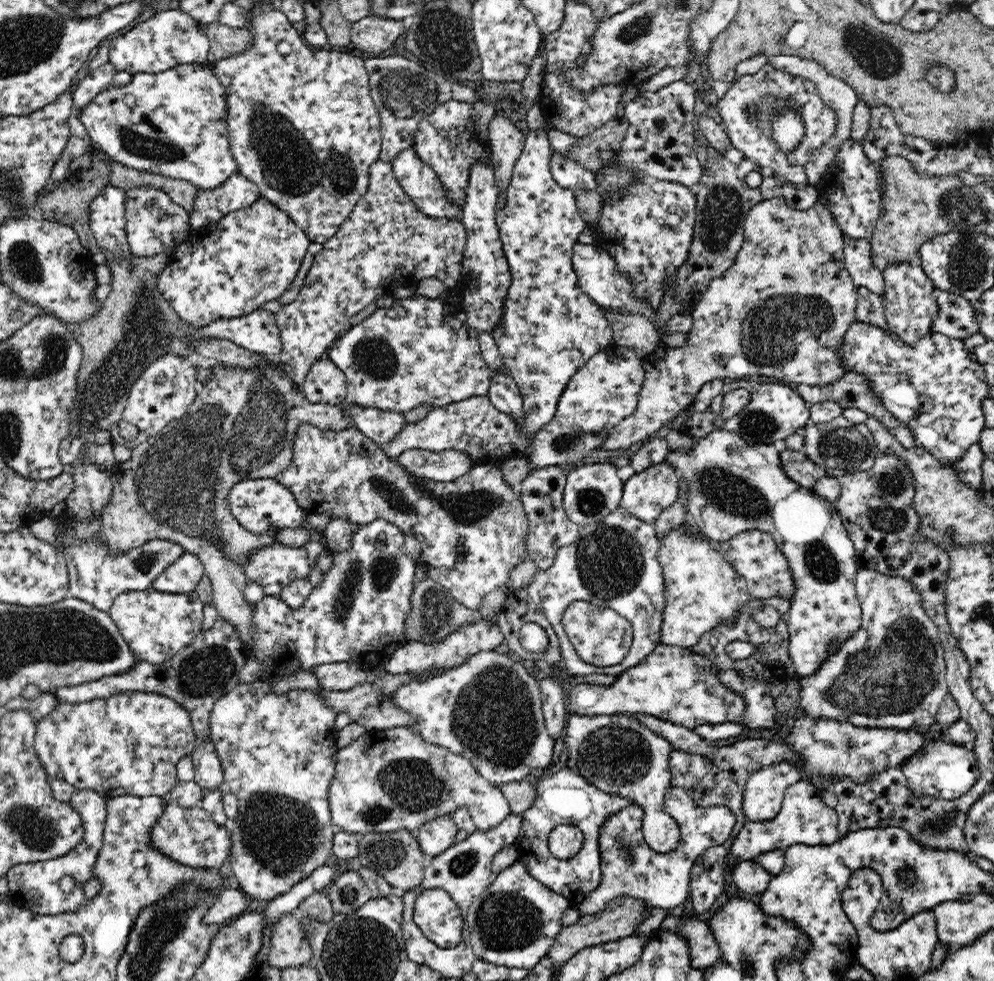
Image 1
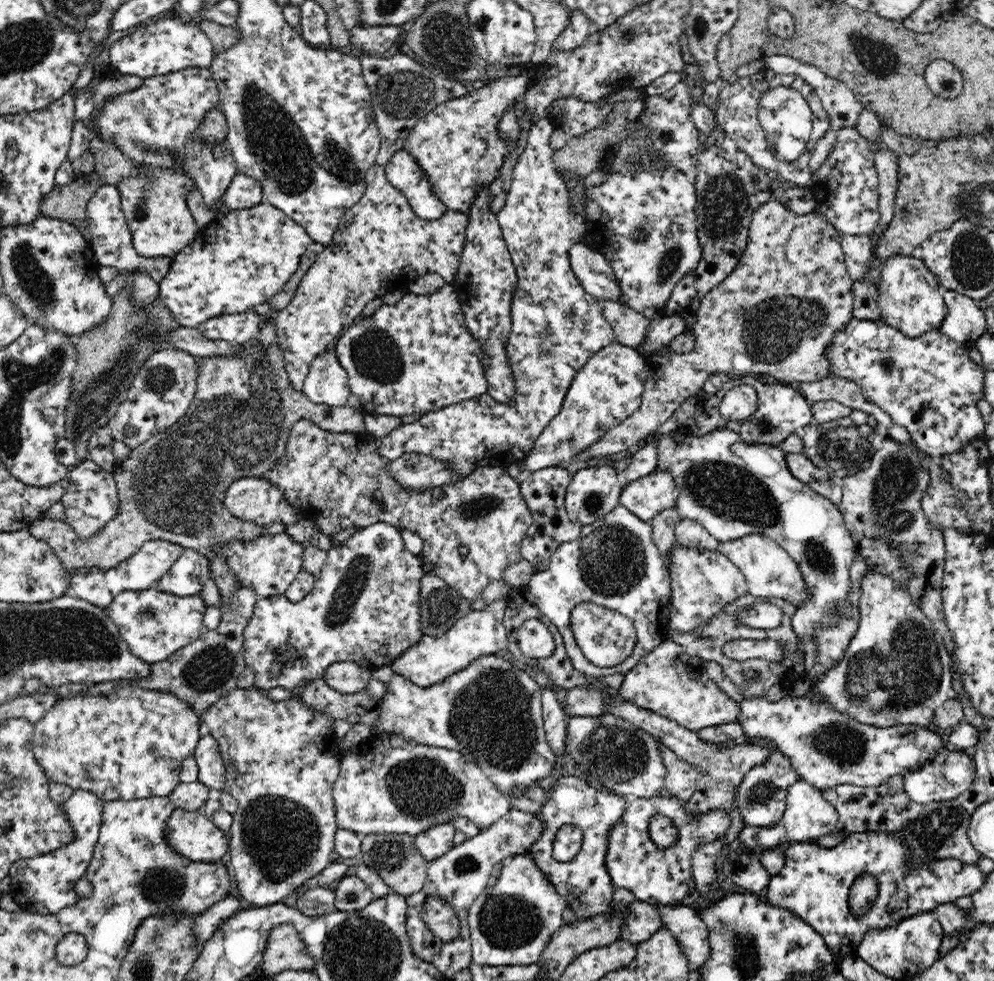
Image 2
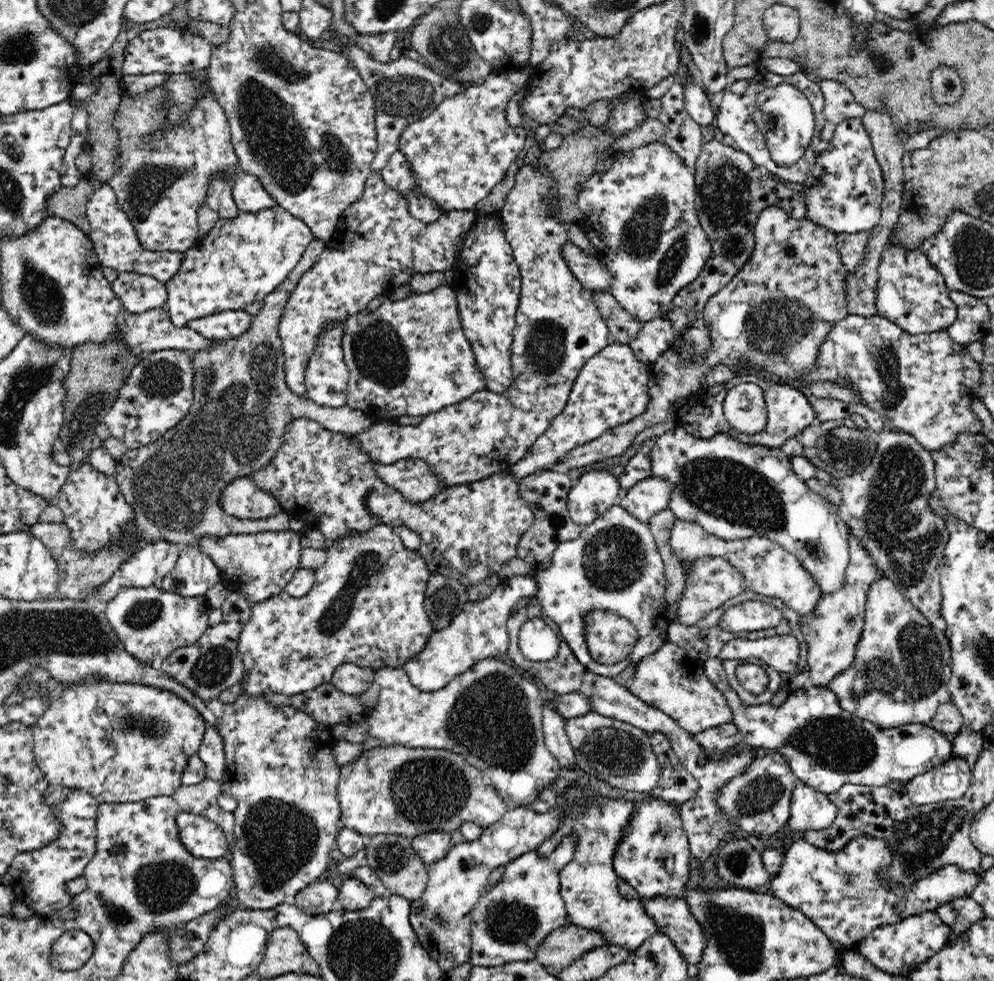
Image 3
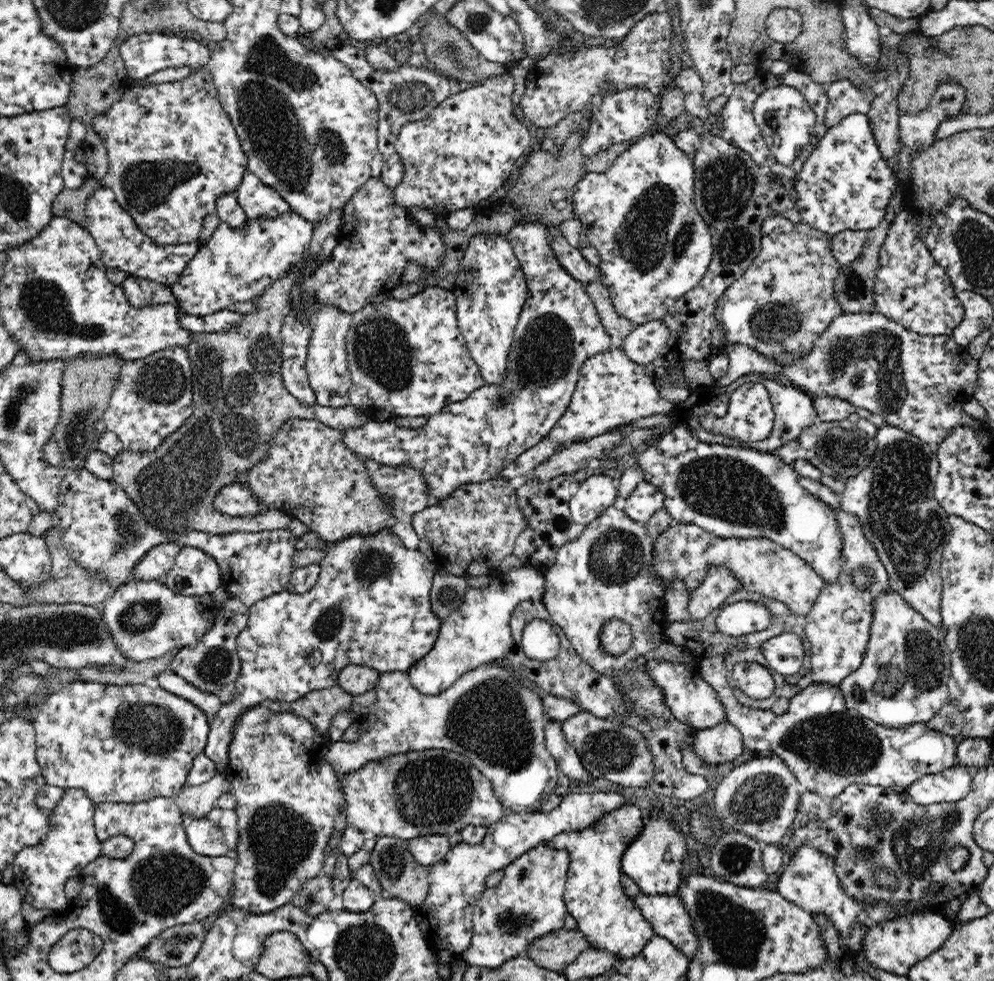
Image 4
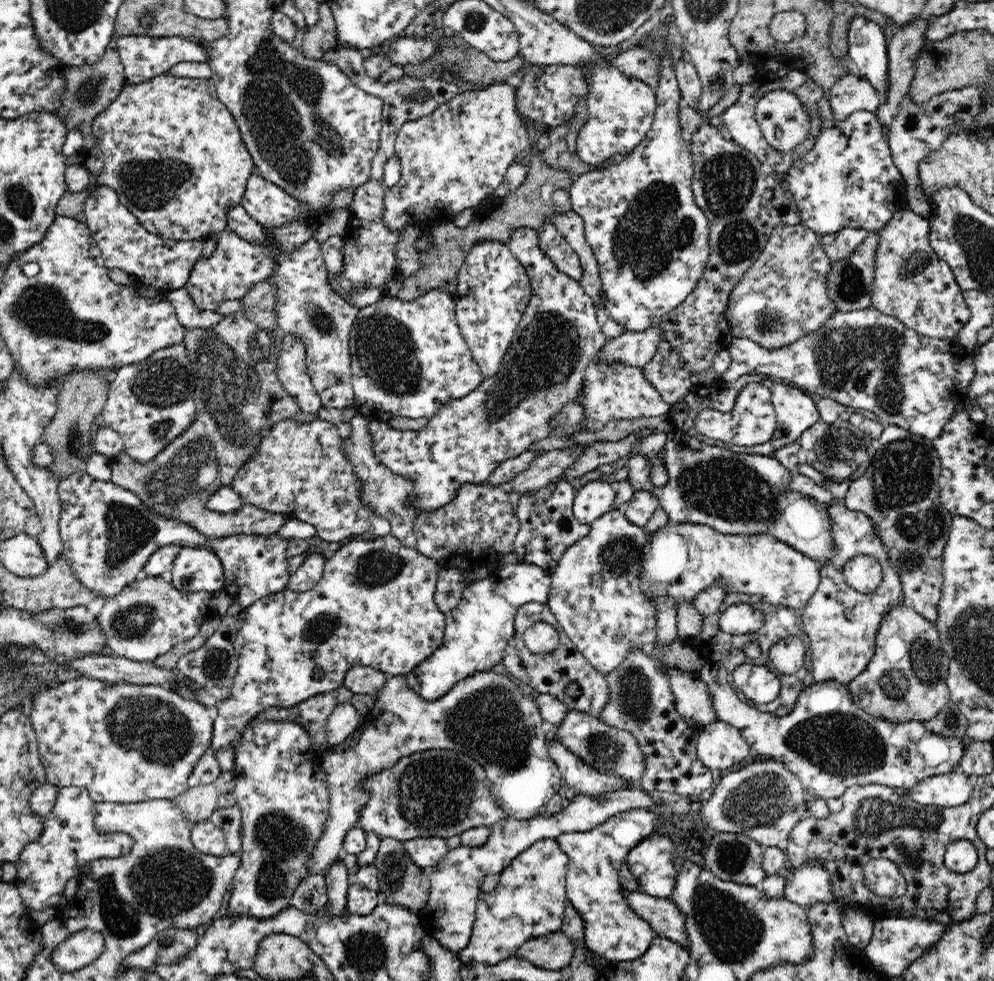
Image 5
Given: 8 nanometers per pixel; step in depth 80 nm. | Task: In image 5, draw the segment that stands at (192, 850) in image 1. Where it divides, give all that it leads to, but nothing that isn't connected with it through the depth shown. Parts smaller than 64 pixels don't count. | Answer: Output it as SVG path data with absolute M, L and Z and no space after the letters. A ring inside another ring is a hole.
M213 822L190 823L189 834L195 849L210 856L224 856L228 854L224 833Z

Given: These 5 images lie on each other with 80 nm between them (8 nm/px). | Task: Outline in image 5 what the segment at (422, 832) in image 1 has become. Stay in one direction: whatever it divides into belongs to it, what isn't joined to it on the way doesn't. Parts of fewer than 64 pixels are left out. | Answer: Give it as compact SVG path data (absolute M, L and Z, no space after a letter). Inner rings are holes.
M436 836L403 841L403 845L414 864L425 871L436 866L449 851L447 839Z

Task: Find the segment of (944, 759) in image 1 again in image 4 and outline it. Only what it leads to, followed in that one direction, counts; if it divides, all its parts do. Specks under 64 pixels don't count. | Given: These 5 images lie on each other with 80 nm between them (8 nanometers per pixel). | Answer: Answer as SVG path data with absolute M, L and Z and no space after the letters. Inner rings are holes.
M956 764L946 771L921 776L906 787L906 791L916 804L922 806L956 802L970 792L972 778L972 771Z

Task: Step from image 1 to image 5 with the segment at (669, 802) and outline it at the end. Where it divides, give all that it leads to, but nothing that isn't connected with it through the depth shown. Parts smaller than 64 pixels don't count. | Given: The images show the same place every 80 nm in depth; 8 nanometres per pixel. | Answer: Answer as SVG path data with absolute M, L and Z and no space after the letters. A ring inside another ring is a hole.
M654 830L650 836L630 848L626 865L638 881L638 890L662 898L671 898L679 870L674 864L674 852L680 848L663 830Z

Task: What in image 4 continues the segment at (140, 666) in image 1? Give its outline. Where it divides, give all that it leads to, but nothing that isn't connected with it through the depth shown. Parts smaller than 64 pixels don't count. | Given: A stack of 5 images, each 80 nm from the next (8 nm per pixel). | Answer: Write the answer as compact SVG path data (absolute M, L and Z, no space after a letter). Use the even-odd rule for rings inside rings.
M231 597L221 606L222 621L214 623L195 645L180 648L167 669L184 678L203 693L218 695L227 684L235 682L241 671L241 660L237 653L237 639L247 626L249 607L239 598Z

